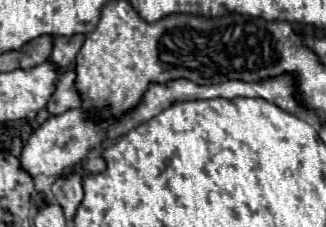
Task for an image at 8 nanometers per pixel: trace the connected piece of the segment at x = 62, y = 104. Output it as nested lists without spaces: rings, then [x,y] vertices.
[[[72,68],[68,72],[60,74],[60,80],[56,84],[56,92],[52,94],[52,98],[46,106],[50,114],[64,114],[66,110],[82,106],[82,98],[76,90],[74,80],[76,80],[76,72]]]

